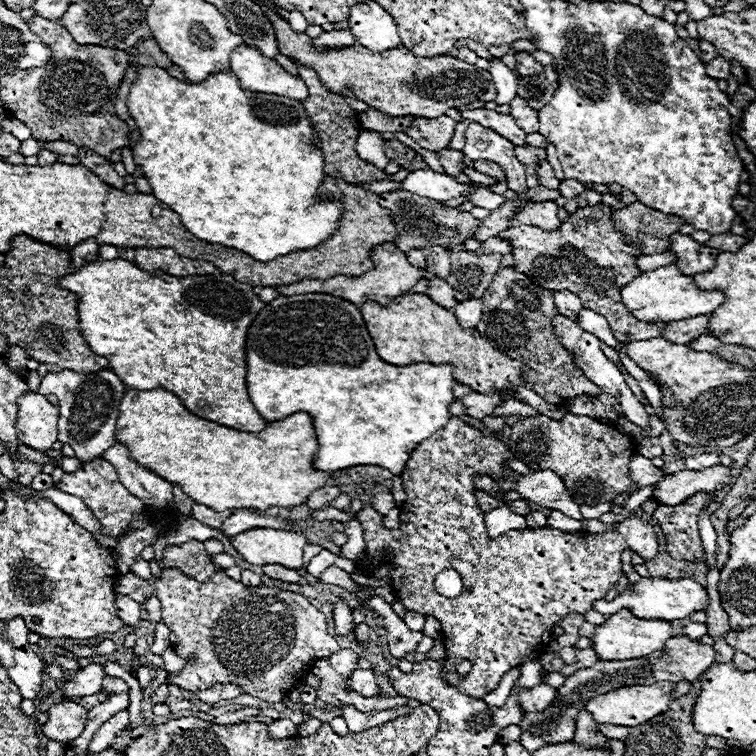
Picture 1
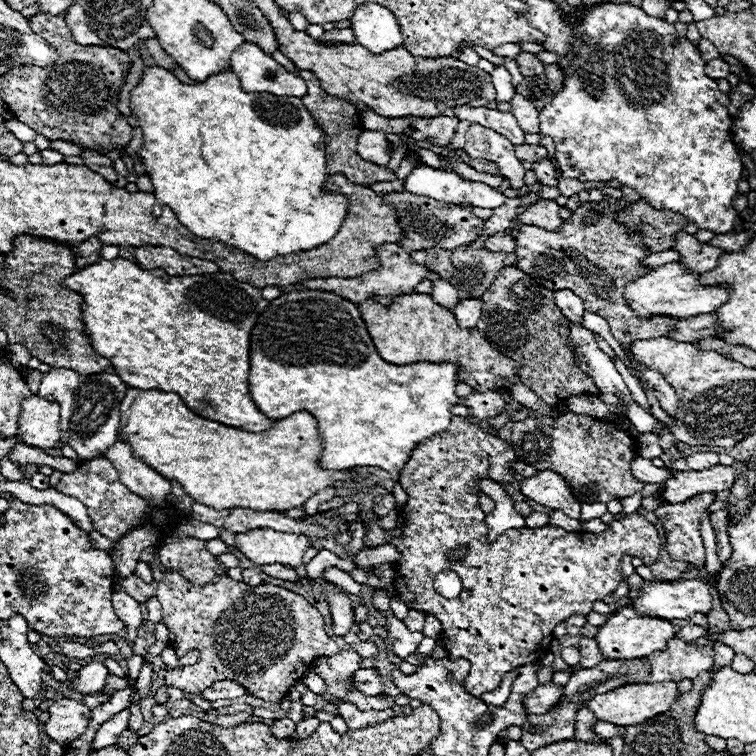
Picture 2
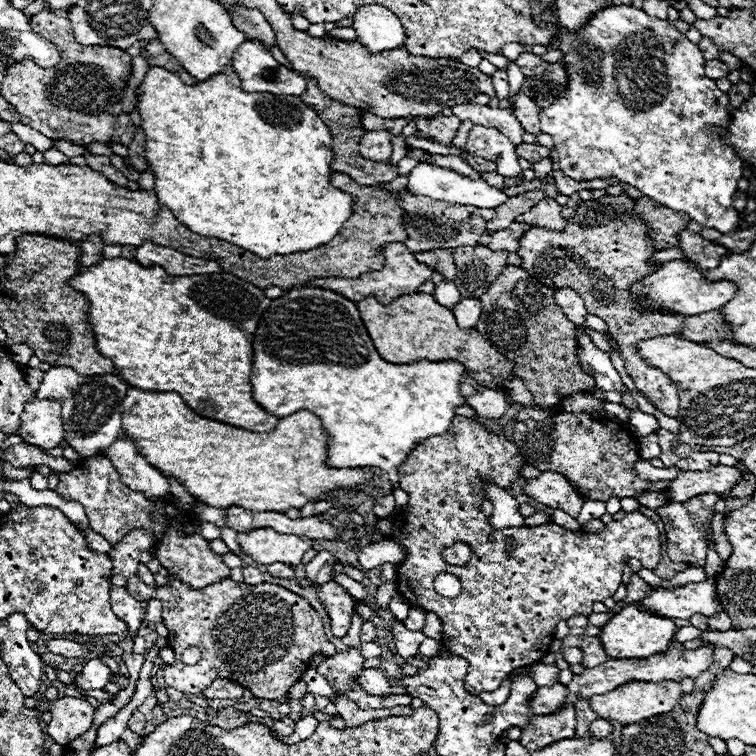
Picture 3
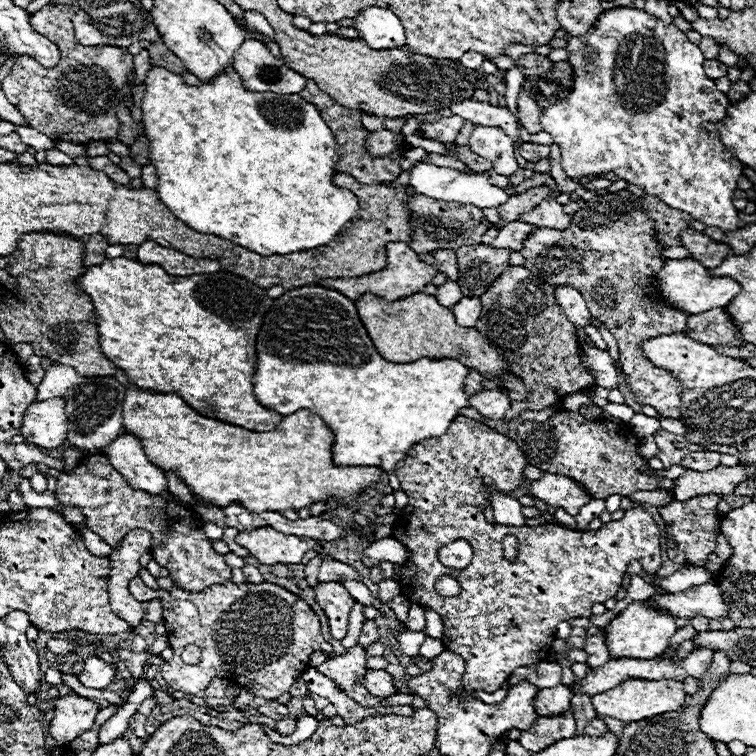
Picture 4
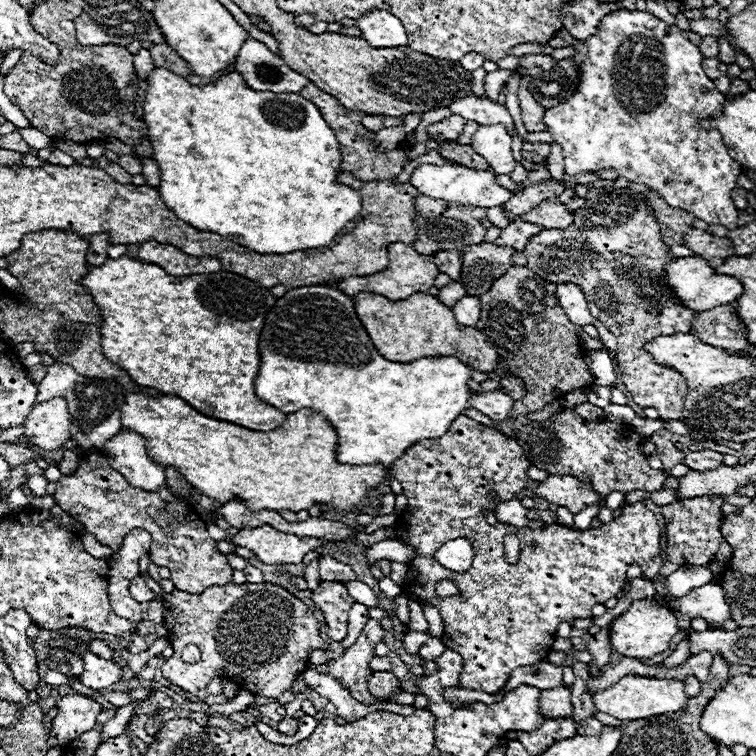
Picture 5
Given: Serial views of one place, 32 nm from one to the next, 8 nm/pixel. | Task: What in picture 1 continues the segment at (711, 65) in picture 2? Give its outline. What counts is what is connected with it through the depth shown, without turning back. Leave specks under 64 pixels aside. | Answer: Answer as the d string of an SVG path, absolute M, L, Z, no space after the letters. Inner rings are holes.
M722 56L710 60L706 64L706 70L708 70L708 76L712 76L716 80L728 80L732 76L730 74L730 62L726 58L722 58Z

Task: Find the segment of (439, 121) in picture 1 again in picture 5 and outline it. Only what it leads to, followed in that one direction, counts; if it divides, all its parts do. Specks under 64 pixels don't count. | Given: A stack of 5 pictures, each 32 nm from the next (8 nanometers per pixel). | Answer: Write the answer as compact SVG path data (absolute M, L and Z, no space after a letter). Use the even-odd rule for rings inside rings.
M452 114L450 118L444 118L436 124L430 124L426 130L428 130L428 138L432 140L438 140L438 142L452 142L456 140L460 134L462 134L462 128L464 128L466 120L460 118L458 114Z

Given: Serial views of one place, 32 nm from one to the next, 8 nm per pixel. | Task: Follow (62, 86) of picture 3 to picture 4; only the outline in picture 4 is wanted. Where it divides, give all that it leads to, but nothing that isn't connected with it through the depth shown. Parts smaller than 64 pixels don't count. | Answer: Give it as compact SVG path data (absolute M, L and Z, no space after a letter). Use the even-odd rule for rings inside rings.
M78 2L72 6L46 4L42 10L30 16L32 28L58 46L62 54L60 64L54 68L44 68L34 58L20 58L2 80L2 92L8 102L22 112L28 126L52 140L68 140L74 144L118 140L130 146L142 130L142 124L136 124L124 106L134 68L132 54L118 46L78 44L70 22L70 16L76 10Z

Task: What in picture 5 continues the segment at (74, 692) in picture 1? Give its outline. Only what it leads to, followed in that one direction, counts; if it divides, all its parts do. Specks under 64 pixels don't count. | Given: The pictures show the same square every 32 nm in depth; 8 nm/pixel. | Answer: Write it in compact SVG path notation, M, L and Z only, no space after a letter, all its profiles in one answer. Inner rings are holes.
M72 644L72 650L80 650L80 652L82 652L84 672L82 672L78 678L80 678L80 682L82 682L84 686L94 688L94 690L106 690L106 688L110 688L112 684L116 684L118 680L122 680L122 668L120 668L114 660L104 660L104 658L100 658L100 656L92 654L92 652L84 652L82 648L76 648L74 644Z

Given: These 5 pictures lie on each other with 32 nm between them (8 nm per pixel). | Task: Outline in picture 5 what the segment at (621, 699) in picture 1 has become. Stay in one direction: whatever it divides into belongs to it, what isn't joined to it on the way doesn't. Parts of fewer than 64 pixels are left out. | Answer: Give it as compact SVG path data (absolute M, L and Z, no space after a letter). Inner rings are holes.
M628 674L628 678L622 678L616 686L596 692L592 696L594 706L598 712L602 714L610 714L618 720L624 722L632 722L632 720L640 720L640 718L650 718L650 716L658 716L658 714L666 714L666 712L676 712L684 706L686 702L686 694L684 694L684 684L676 682L676 680L656 680L656 678L640 678L634 674Z

